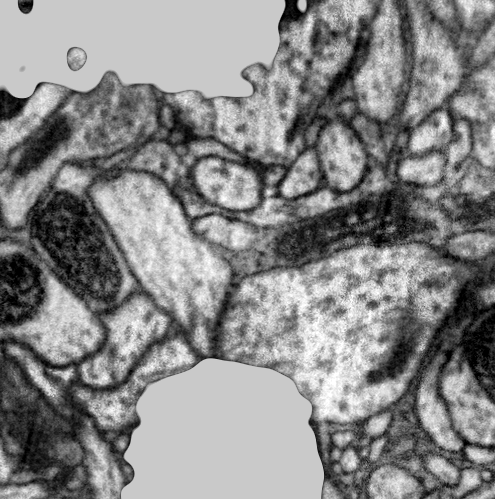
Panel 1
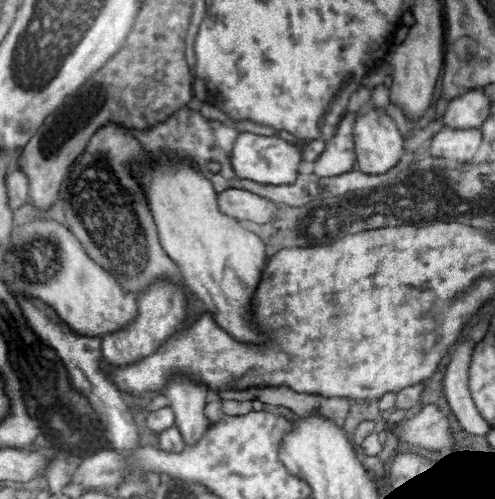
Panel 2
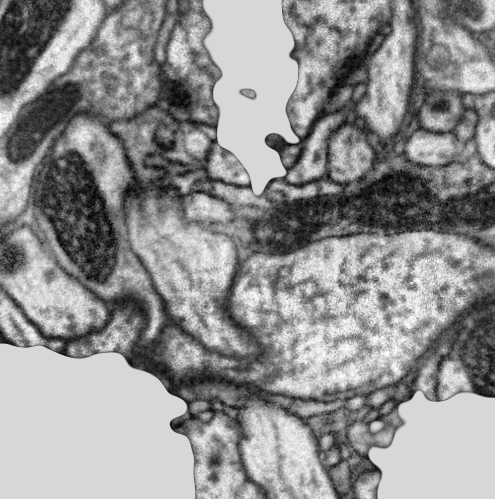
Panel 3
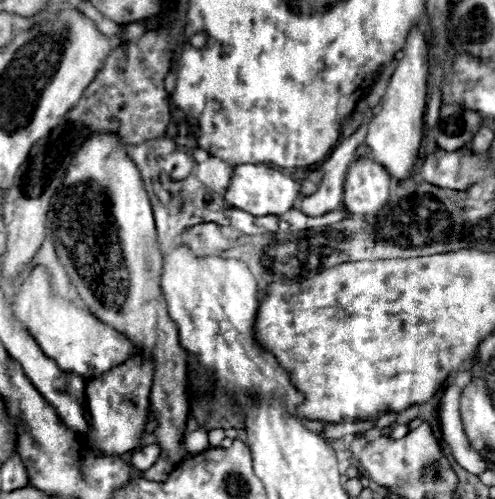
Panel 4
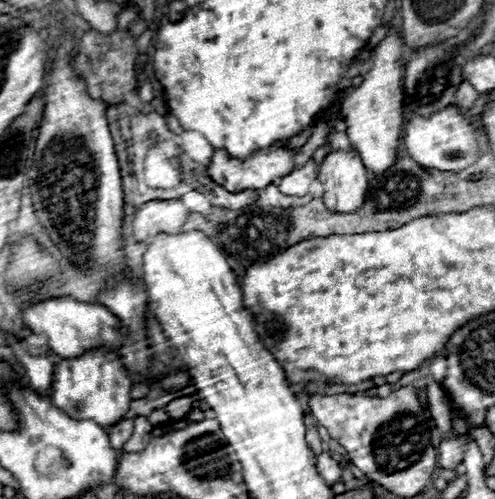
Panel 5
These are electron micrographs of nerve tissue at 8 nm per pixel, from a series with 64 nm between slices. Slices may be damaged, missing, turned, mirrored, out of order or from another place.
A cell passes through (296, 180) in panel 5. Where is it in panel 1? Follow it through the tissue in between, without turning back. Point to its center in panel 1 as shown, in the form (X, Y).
(304, 177)

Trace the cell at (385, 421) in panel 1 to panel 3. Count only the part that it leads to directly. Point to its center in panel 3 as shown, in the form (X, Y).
(374, 401)

